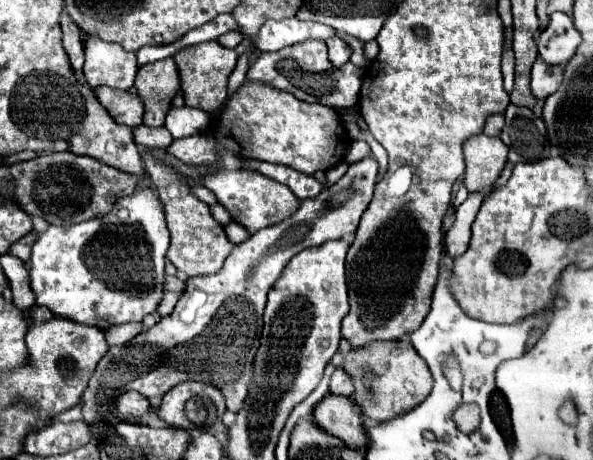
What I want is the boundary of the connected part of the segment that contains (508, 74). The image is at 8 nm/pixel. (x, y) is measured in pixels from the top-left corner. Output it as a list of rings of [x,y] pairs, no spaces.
[[[505,48],[503,50],[503,78],[505,78],[505,90],[511,92],[513,90],[513,50]]]

